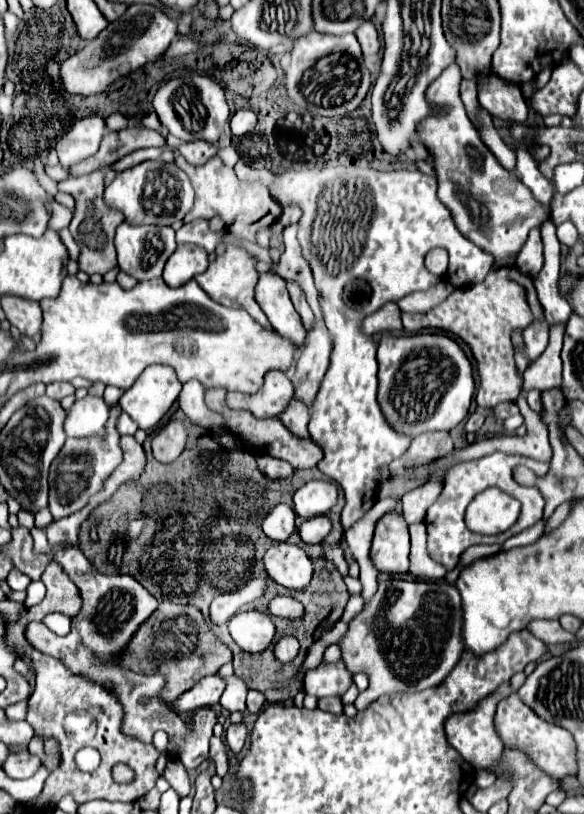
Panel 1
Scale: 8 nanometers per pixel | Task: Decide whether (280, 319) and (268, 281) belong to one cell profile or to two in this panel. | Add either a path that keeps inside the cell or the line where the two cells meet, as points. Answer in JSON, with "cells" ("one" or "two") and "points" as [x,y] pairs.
{"cells":"one","points":[[281,313]]}

